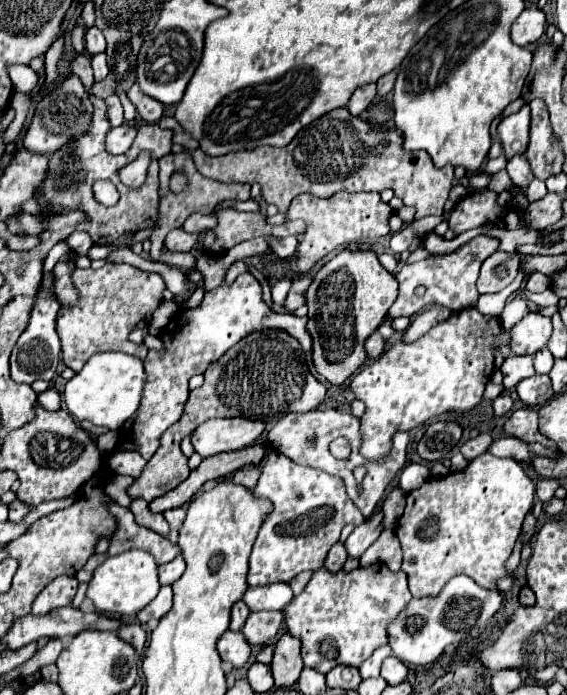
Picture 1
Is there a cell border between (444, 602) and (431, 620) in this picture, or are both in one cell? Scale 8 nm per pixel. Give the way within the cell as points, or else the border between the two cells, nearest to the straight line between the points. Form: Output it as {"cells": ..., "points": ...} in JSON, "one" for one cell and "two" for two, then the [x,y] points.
{"cells":"one","points":[[435,611]]}

